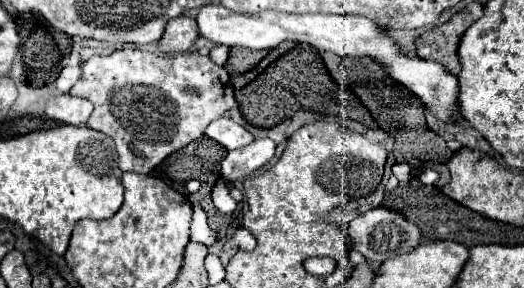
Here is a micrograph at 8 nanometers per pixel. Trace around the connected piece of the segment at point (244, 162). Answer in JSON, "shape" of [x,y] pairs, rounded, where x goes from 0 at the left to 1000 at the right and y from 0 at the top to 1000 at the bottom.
{"shape":[[[500,479],[500,486],[485,486],[481,500],[458,521],[435,528],[435,542],[424,556],[424,611],[435,632],[473,611],[477,597],[511,569],[511,556],[523,542],[523,514],[527,500],[515,479]]]}

